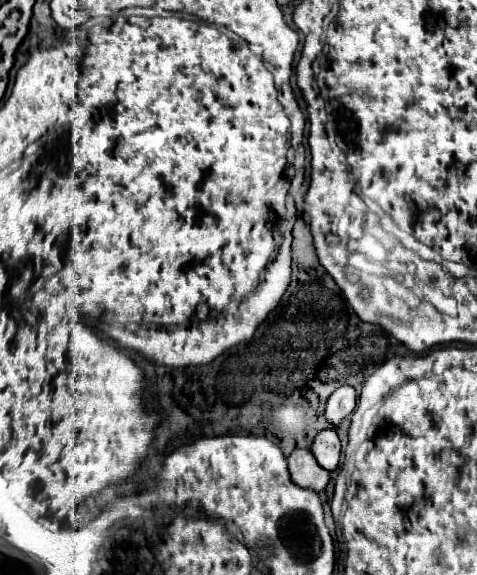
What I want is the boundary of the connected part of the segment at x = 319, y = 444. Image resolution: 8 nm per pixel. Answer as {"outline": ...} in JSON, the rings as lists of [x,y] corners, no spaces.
{"outline":[[[323,429],[317,433],[311,451],[317,459],[317,463],[321,463],[325,469],[333,471],[339,465],[339,453],[341,453],[341,443],[339,443],[339,435],[335,429]]]}

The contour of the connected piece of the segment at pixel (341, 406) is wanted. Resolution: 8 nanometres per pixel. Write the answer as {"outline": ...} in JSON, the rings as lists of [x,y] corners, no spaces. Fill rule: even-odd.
{"outline":[[[341,385],[333,391],[333,395],[327,401],[325,417],[337,427],[353,409],[355,409],[355,389],[351,385]]]}

